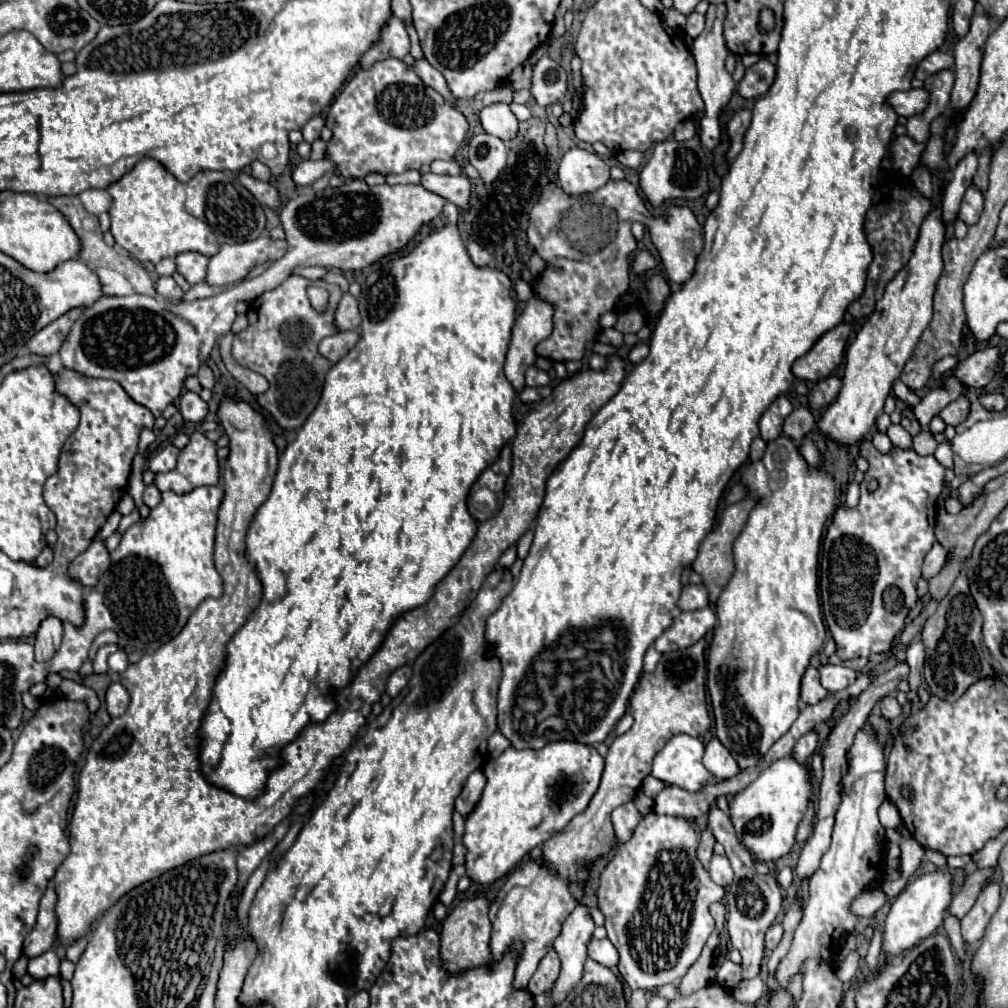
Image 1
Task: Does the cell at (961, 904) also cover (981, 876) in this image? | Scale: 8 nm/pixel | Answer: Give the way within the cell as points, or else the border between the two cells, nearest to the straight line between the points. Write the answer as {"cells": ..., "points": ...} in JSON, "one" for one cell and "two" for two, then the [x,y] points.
{"cells":"one","points":[[968,888]]}

